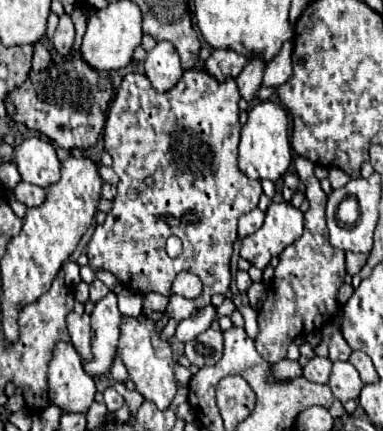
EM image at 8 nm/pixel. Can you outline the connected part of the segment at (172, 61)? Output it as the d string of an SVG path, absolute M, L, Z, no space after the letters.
M159 41L145 59L145 75L157 91L171 89L181 77L183 69L179 63L177 49L169 41Z

